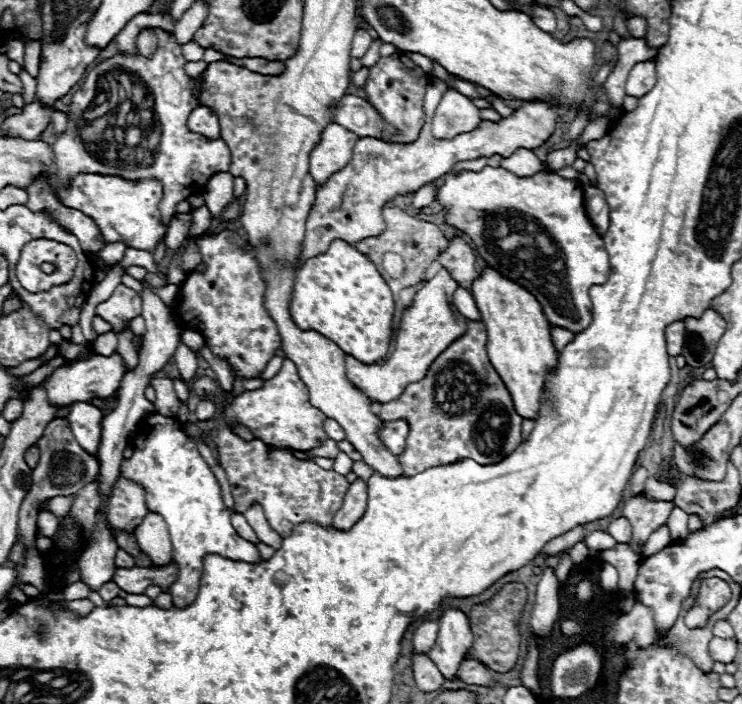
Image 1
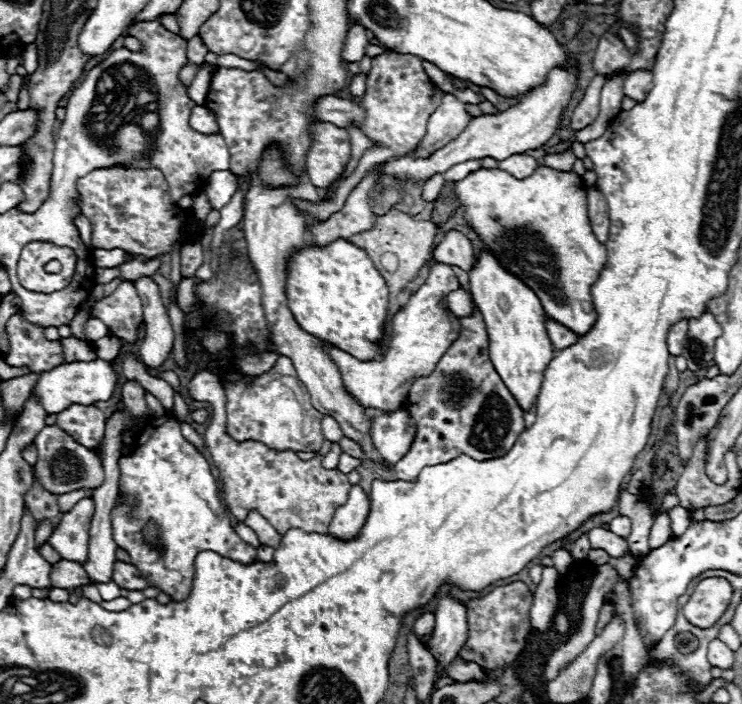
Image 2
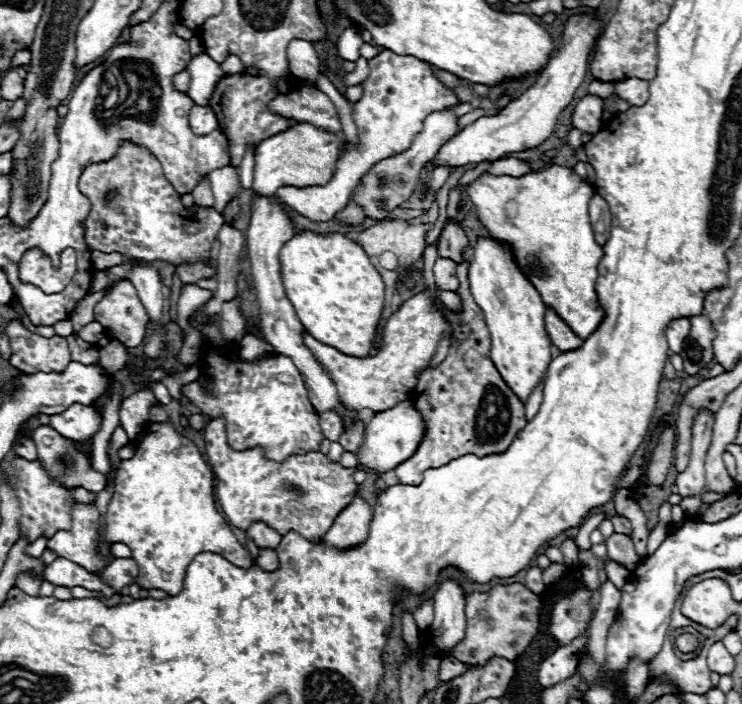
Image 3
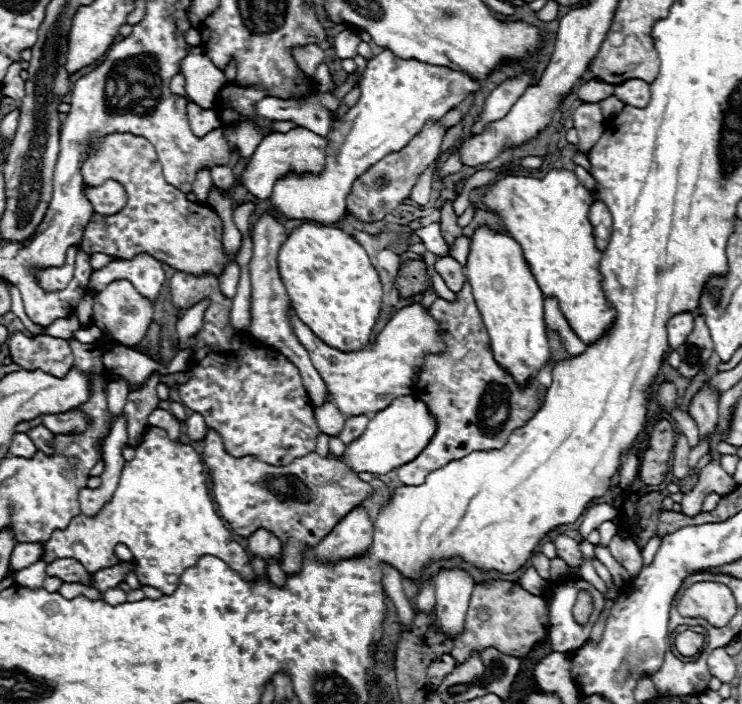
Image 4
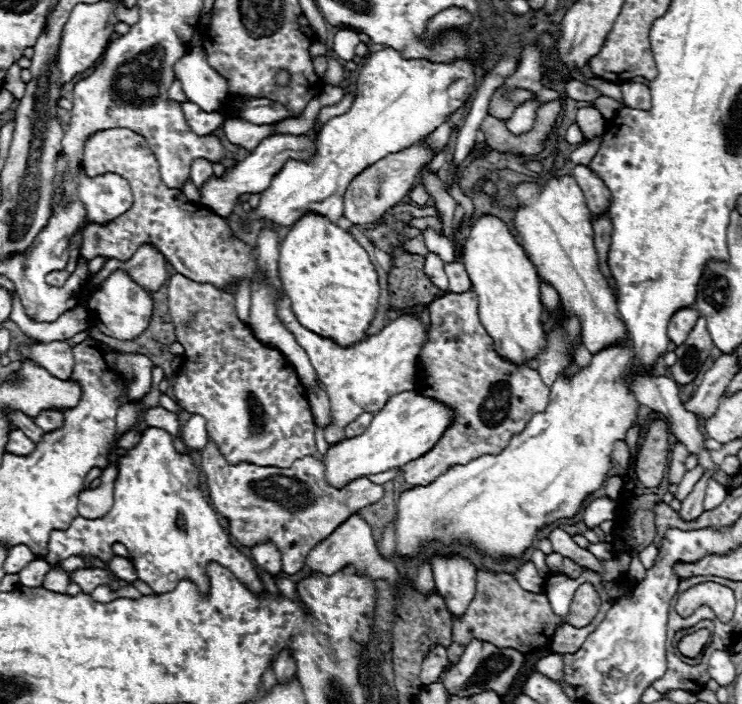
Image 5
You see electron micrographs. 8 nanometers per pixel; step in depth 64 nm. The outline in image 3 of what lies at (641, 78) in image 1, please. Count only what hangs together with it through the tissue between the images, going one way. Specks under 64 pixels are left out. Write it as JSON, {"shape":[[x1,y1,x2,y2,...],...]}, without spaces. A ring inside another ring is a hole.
{"shape":[[640,78,622,80,616,84,616,94,632,106,644,106,648,100,648,82]]}

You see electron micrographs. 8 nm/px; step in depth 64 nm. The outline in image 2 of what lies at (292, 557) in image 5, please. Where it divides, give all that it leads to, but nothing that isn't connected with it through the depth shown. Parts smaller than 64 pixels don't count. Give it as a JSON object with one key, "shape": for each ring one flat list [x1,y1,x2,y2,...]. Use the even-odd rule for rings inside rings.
{"shape":[[198,372,190,380,188,390,190,396,206,398,212,406,212,416,204,432,204,442,208,456,212,458,210,464,214,464,214,468,218,470,220,494,226,512,232,518,244,522,248,512,258,510,280,534,286,534,288,528,302,528,304,532,326,534,336,508,340,508,348,500,348,492,352,488,352,484,348,482,348,474,340,472,338,468,326,470,322,466,322,456,314,456,312,460,300,460,294,452,272,452,260,442,236,444,226,434,226,396,214,372]]}

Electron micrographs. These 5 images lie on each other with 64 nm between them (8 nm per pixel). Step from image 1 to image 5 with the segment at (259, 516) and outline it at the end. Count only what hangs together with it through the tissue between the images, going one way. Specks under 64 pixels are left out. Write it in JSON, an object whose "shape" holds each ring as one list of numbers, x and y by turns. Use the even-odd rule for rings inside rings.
{"shape":[[262,544,262,546,256,546,252,548,252,560,258,568,266,570,268,574,278,574,282,572,282,562,280,562,280,552,276,550,274,544]]}

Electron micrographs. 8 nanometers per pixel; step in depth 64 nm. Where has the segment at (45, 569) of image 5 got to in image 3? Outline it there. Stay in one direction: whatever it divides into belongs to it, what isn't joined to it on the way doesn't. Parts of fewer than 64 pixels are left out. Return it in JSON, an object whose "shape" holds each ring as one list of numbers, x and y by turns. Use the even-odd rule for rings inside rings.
{"shape":[[22,572,22,574,16,576,16,586,18,586,20,590,24,590,26,594,30,594,30,596,36,596,36,594,38,594,42,582,44,582,42,578,32,576,32,574,28,574,28,572]]}

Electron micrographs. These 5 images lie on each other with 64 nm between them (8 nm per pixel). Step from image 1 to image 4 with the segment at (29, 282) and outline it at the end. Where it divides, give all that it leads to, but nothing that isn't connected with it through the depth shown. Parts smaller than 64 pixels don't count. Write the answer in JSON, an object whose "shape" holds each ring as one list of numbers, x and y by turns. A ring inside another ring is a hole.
{"shape":[[72,246,68,248,68,256,72,260,66,260,64,266,50,267,47,269,35,269,34,274,37,282,40,282,40,286,48,292,54,292,54,290,62,290,68,286,68,282,72,280,72,274,74,274,74,262,76,262,76,252,78,248]]}

